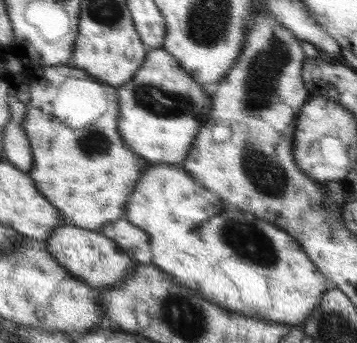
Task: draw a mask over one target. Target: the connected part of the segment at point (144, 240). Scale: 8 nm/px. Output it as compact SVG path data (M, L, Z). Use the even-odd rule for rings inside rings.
M118 219L104 225L98 233L116 241L124 252L129 253L140 263L154 266L152 254L150 254L150 233L148 231L135 227L126 219Z

